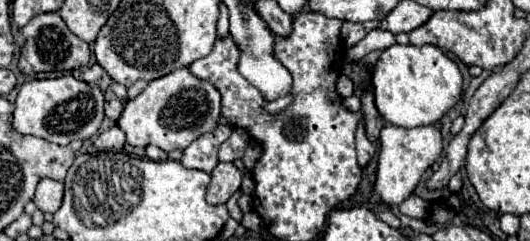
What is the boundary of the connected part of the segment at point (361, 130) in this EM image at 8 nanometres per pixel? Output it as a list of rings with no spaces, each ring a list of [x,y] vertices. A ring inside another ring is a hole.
[[[359,121],[359,127],[357,127],[355,133],[355,139],[357,155],[359,155],[359,165],[365,167],[367,161],[369,161],[369,159],[373,157],[373,153],[375,153],[375,145],[365,137],[365,127],[363,127],[361,121]]]

